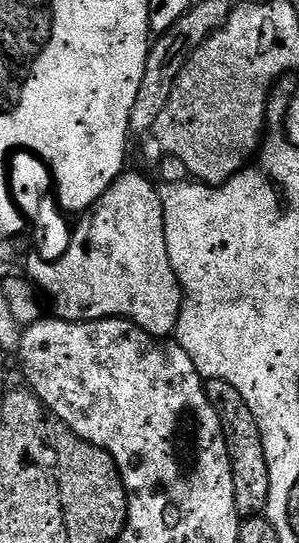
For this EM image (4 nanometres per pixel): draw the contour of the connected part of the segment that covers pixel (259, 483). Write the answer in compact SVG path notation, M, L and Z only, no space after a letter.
M209 380L204 389L214 406L224 431L224 441L228 447L228 457L232 463L234 474L234 506L241 518L259 516L267 513L270 498L270 478L266 466L266 450L262 446L262 434L258 430L258 422L254 414L250 414L250 406L246 406L246 398L230 386L230 382Z

